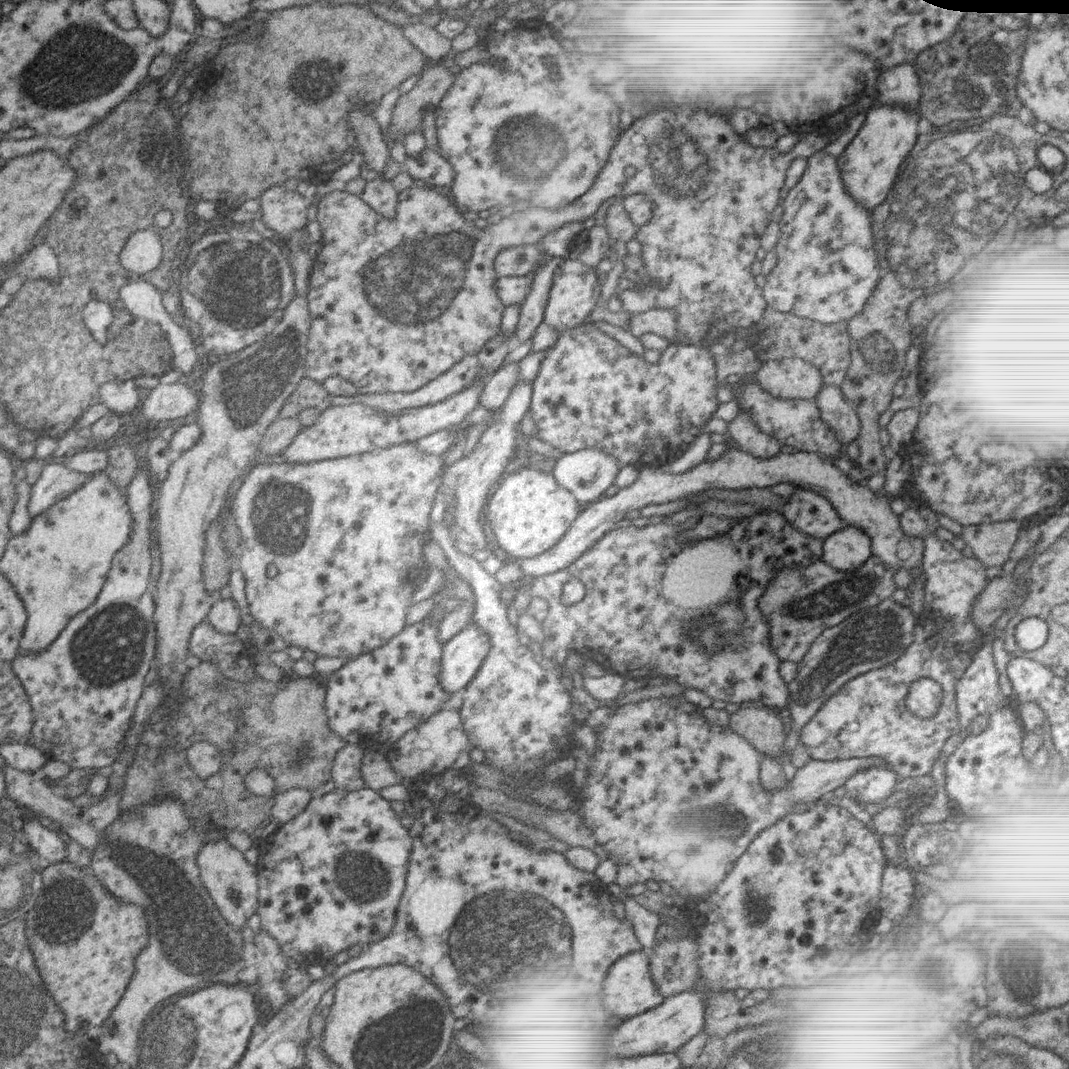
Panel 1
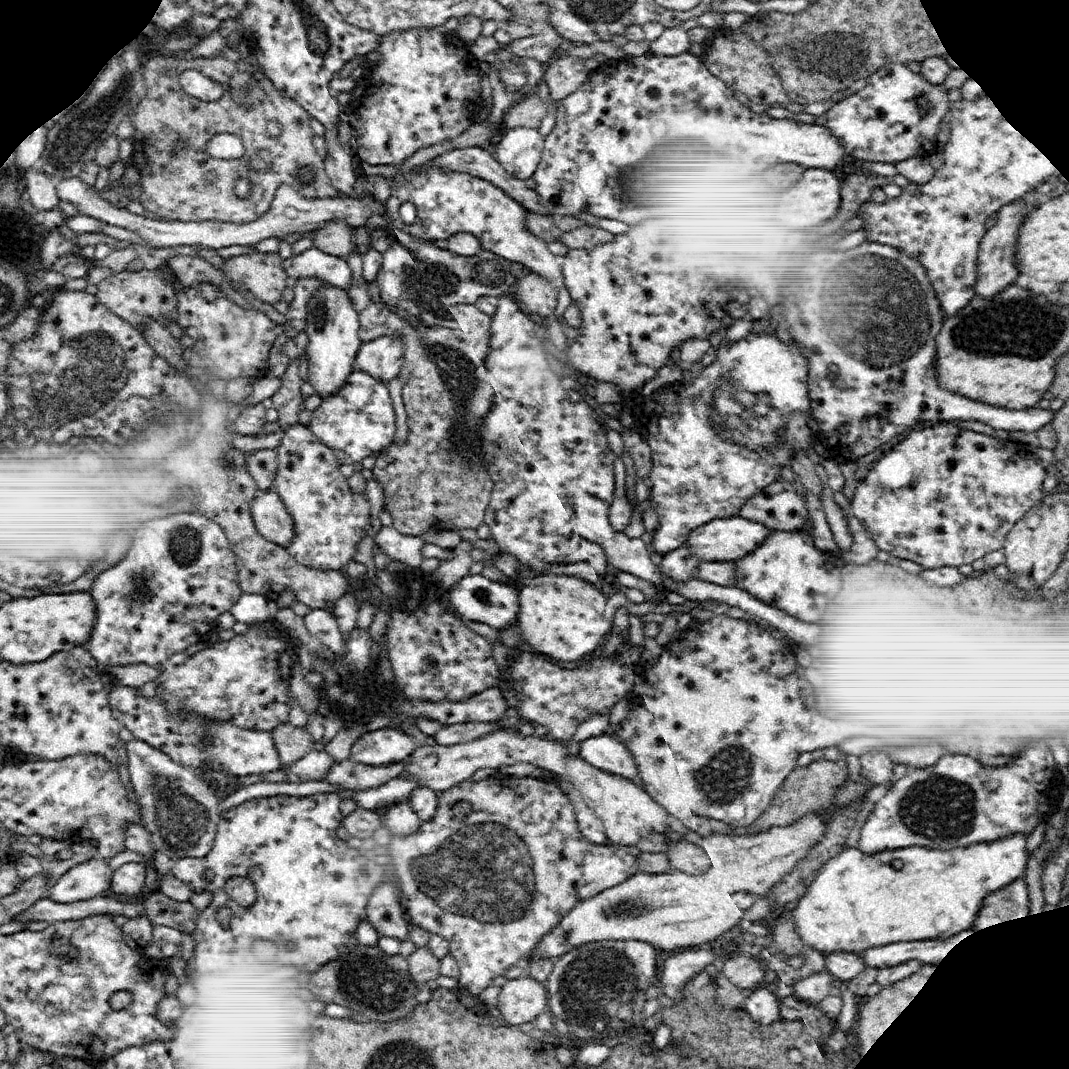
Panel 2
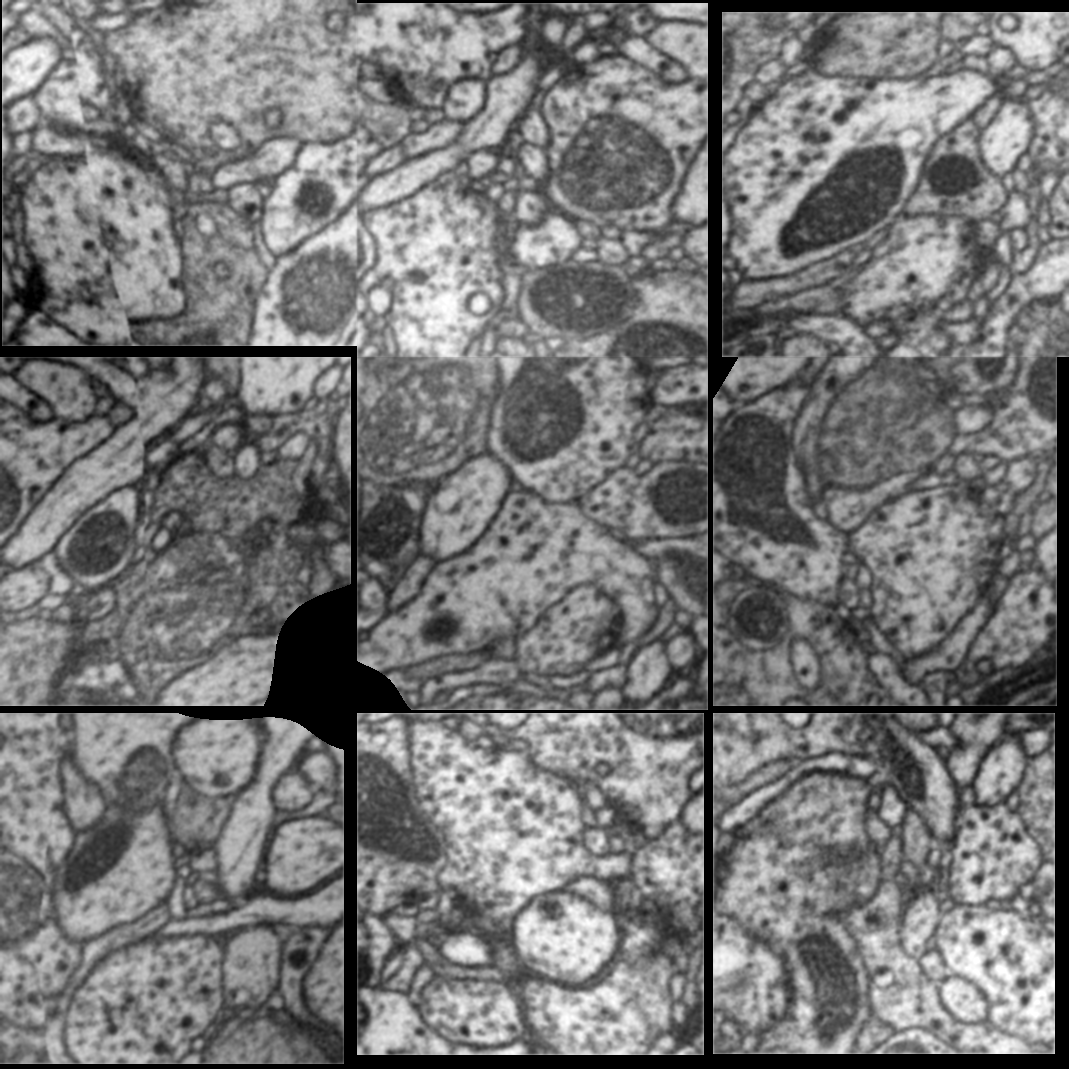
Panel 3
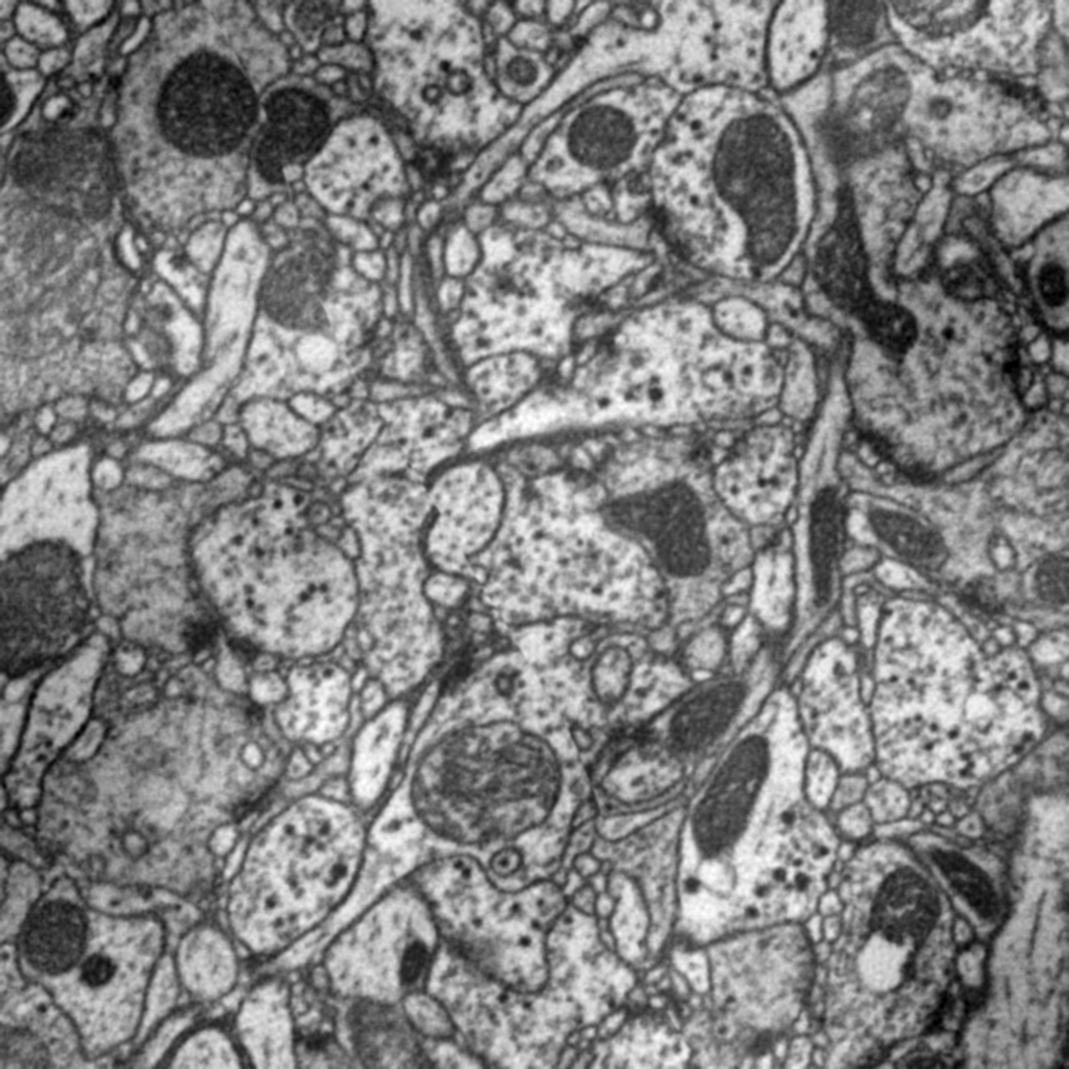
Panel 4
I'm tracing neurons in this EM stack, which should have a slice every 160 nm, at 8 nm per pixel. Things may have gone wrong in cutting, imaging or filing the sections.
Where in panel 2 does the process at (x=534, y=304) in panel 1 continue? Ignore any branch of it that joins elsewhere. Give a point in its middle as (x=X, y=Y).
(x=347, y=774)

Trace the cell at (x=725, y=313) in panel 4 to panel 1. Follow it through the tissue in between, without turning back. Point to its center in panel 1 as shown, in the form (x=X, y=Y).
(x=795, y=379)

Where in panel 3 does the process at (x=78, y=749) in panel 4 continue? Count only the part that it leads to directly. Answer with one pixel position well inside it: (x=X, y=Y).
(x=275, y=153)

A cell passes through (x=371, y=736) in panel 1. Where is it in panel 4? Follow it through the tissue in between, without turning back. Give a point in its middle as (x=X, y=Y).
(x=267, y=689)

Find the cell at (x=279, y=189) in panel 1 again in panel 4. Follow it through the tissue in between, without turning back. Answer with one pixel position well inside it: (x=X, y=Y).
(x=205, y=246)

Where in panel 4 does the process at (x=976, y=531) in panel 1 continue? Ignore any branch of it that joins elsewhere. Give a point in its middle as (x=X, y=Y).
(x=932, y=380)

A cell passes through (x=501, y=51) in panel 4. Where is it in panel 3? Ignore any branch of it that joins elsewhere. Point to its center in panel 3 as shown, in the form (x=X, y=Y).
(x=697, y=569)

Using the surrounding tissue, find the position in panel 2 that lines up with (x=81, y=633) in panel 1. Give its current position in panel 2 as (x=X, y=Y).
(x=950, y=837)

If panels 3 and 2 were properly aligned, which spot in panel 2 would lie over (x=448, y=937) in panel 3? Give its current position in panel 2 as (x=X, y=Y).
(x=458, y=581)

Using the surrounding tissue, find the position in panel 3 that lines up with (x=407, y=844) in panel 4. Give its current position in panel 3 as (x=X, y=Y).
(x=35, y=1035)

